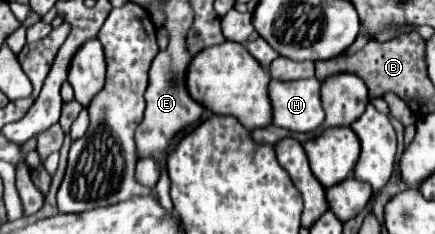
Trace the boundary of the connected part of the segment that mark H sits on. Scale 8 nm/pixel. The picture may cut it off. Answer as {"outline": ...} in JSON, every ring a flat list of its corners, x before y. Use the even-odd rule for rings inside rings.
{"outline":[[316,77,302,81,270,81,268,95,272,103,272,123,288,131,314,131,324,121,320,103,320,81]]}

